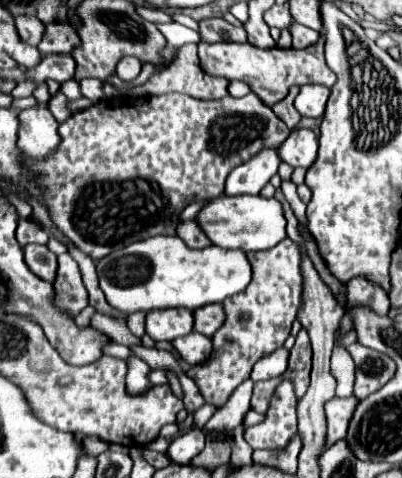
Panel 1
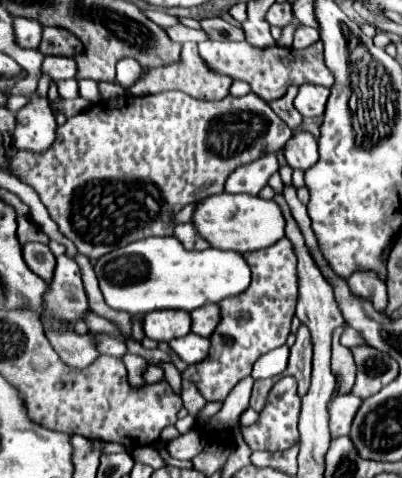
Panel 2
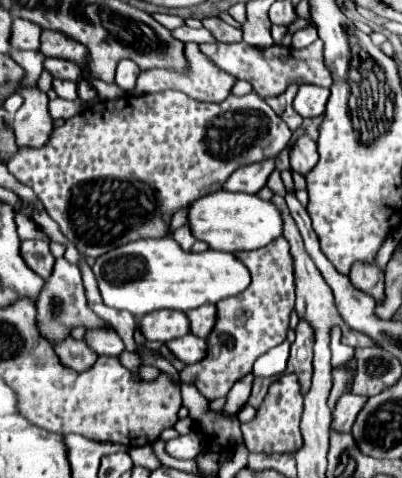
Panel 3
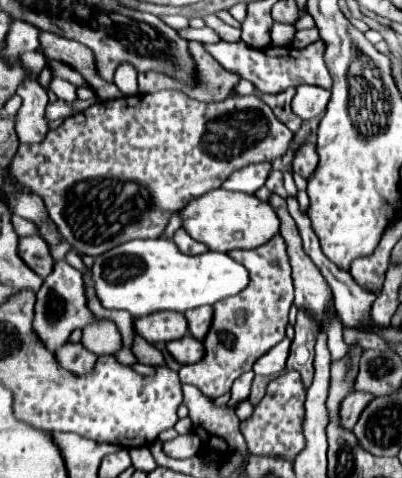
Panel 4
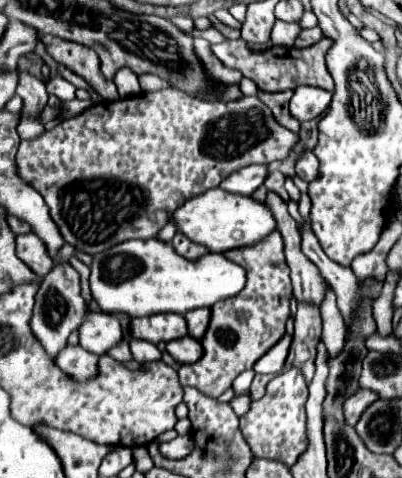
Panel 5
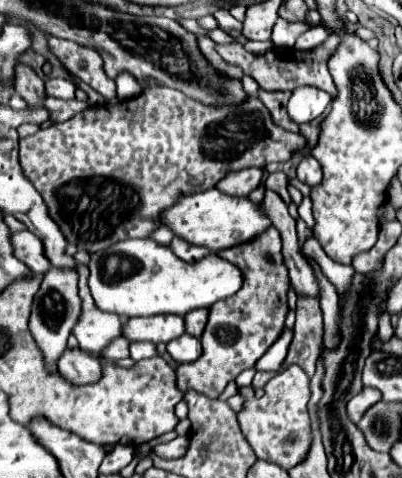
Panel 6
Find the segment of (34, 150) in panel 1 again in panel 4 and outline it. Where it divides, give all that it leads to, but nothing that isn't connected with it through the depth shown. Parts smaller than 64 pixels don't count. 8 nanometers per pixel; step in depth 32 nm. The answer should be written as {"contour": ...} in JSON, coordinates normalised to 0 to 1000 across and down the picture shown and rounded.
{"contour":[[[60,163],[40,197],[60,205],[50,230],[35,243],[35,272],[45,280],[45,293],[50,301],[95,301],[119,280],[119,197],[90,167],[75,163]]]}

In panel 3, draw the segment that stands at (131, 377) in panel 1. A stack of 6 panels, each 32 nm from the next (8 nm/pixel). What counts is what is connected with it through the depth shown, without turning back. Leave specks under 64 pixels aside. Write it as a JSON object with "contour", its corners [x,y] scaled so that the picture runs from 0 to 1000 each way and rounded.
{"contour":[[[308,736],[299,745],[299,757],[328,778],[328,782],[343,782],[343,770],[353,766],[353,749],[343,741],[328,741],[328,736]]]}

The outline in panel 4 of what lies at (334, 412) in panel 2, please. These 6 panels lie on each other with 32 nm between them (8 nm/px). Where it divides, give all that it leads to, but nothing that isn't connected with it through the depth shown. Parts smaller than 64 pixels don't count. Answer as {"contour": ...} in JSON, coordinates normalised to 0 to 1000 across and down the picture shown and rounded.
{"contour":[[[876,820],[866,824],[851,841],[846,841],[846,887],[856,887],[856,895],[876,895],[896,870],[896,862],[905,858],[905,849],[925,837],[920,824],[905,820]]]}

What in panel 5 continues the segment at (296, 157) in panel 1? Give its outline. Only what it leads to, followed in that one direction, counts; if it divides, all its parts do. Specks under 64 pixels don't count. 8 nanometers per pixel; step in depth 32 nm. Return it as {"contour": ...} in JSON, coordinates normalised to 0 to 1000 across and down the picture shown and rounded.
{"contour":[[[776,314],[751,318],[751,326],[736,339],[736,364],[761,381],[771,381],[791,368],[791,331],[781,326]]]}

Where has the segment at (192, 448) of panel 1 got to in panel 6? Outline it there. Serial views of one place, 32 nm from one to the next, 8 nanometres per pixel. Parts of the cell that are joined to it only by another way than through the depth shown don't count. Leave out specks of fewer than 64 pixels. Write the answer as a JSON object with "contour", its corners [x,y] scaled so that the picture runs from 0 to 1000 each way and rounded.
{"contour":[[[443,912],[428,925],[388,933],[388,950],[398,958],[448,958],[448,954],[458,954],[463,941],[468,941],[468,912]]]}

